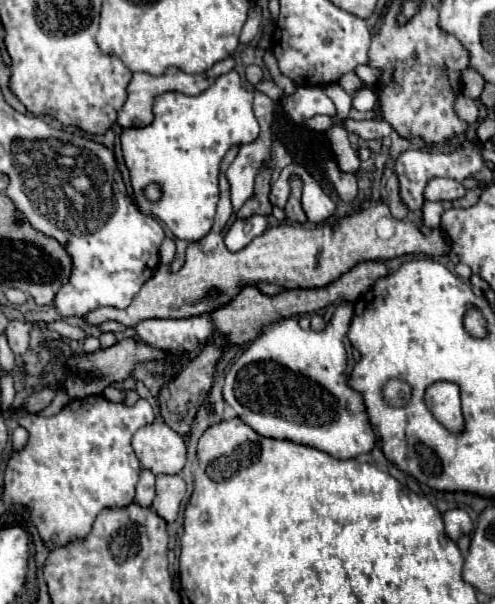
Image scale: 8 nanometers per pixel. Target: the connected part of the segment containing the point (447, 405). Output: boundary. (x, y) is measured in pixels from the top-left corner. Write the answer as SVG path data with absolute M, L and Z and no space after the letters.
M435 382L425 390L427 408L439 422L453 434L461 434L465 428L459 386L453 382Z

